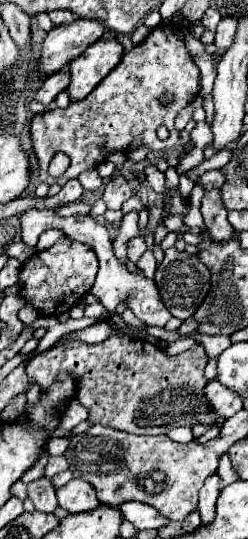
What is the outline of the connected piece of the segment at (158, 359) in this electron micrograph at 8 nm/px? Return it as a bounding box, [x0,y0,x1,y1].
[27,334,225,434]

